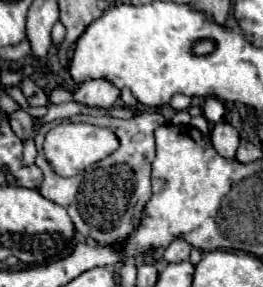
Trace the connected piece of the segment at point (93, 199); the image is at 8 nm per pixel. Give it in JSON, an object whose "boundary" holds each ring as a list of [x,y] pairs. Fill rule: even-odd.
{"boundary":[[[142,112],[140,116],[134,116],[130,120],[120,120],[120,118],[110,118],[110,116],[94,118],[94,116],[84,116],[84,114],[72,116],[70,120],[72,122],[86,122],[86,124],[94,124],[94,126],[102,126],[102,128],[112,130],[116,134],[120,146],[114,154],[99,161],[98,168],[92,168],[92,170],[82,172],[72,178],[64,178],[52,170],[52,166],[48,164],[48,160],[42,152],[42,142],[44,142],[46,132],[52,130],[58,122],[44,124],[40,134],[36,136],[36,148],[38,148],[36,164],[44,172],[44,182],[40,186],[40,194],[46,196],[48,200],[60,204],[74,220],[76,230],[80,234],[84,234],[86,238],[92,238],[98,244],[120,246],[120,242],[124,242],[140,224],[142,210],[152,196],[150,164],[154,160],[154,130],[162,124],[166,124],[166,120],[160,112]],[[116,164],[128,164],[130,168],[116,168]]]}

